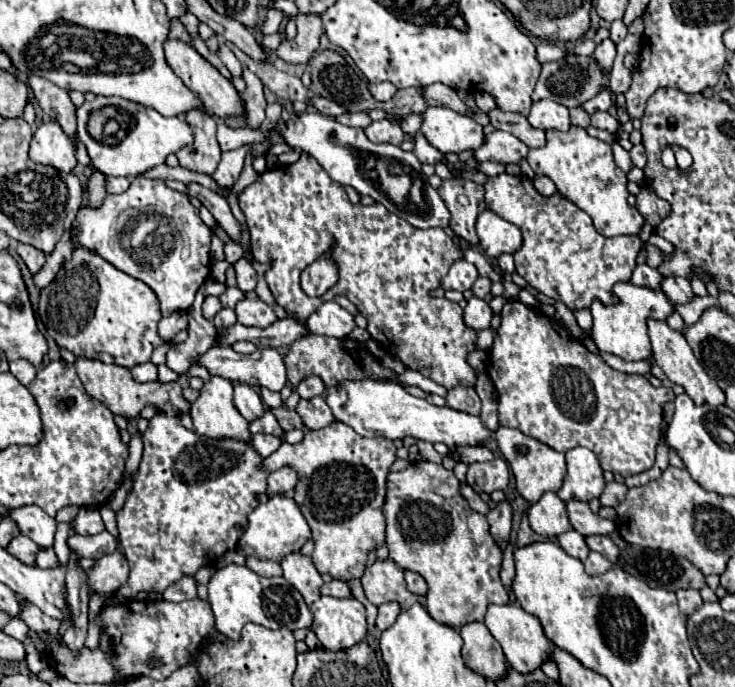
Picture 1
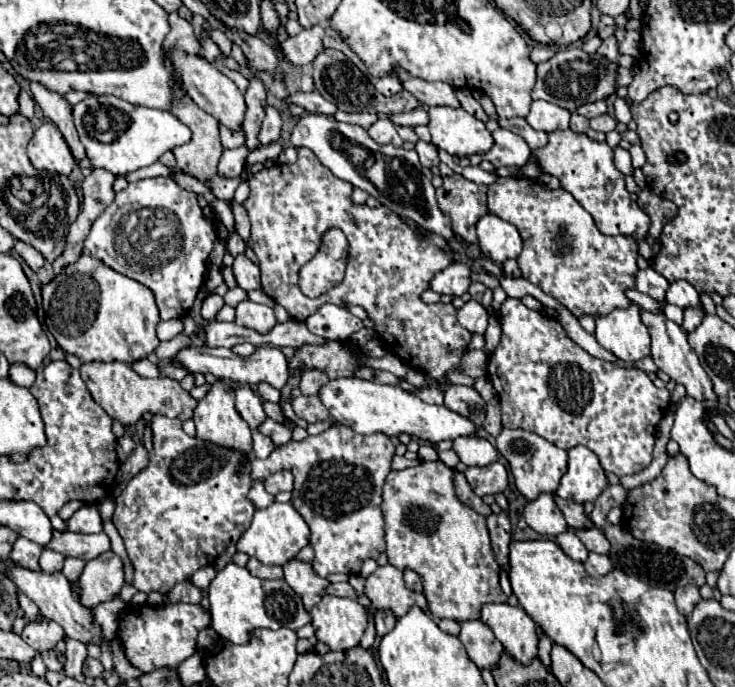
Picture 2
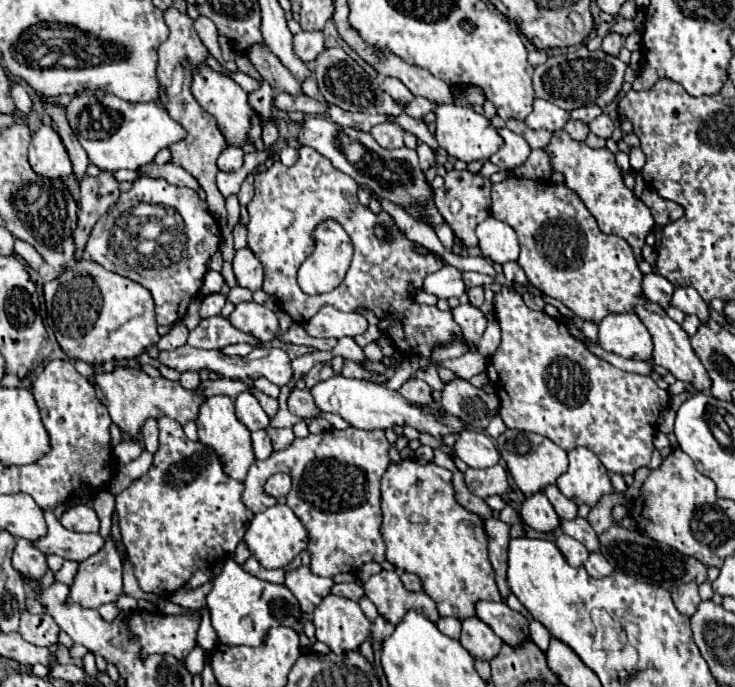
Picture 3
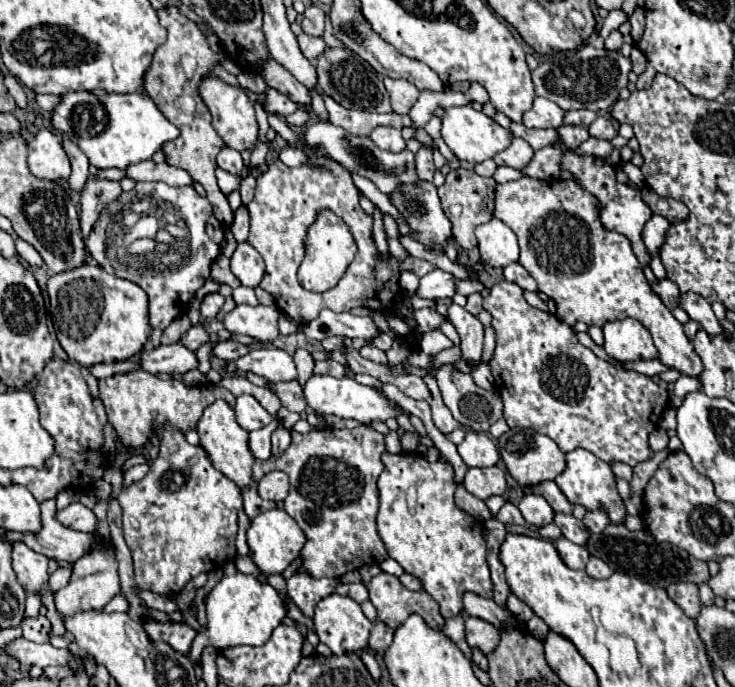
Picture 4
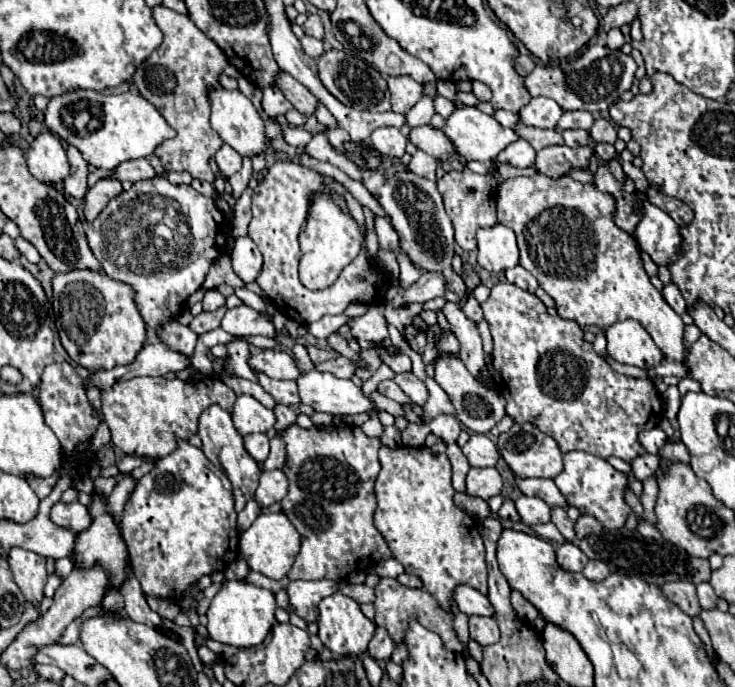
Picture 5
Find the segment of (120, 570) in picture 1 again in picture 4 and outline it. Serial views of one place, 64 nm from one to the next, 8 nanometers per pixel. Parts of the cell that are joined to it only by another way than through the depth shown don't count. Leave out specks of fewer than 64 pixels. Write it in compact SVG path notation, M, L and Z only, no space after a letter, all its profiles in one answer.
M110 466L104 477L104 480L110 482L112 485L112 494L107 500L98 500L96 506L94 506L94 514L98 518L98 534L102 536L104 540L104 548L98 548L94 550L92 554L80 558L74 562L72 566L72 576L70 576L70 582L60 588L58 592L54 592L54 606L60 614L60 618L64 616L74 616L76 612L84 612L84 610L98 610L102 608L104 604L108 604L118 592L120 592L120 580L118 580L118 562L116 562L116 556L114 552L108 548L110 546L110 530L108 530L108 522L106 522L106 506L110 498L116 498L122 490L123 474L120 469L115 466Z

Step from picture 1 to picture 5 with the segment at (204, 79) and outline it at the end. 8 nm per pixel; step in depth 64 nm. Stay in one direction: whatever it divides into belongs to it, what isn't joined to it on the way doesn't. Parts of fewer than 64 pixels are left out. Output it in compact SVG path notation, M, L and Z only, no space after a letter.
M218 88L210 94L212 100L212 114L210 114L210 124L212 128L220 134L220 138L232 146L240 156L248 156L254 158L262 152L266 152L270 148L270 138L264 132L264 120L258 114L258 110L254 108L254 104L250 102L250 98L246 98L240 90L224 90Z

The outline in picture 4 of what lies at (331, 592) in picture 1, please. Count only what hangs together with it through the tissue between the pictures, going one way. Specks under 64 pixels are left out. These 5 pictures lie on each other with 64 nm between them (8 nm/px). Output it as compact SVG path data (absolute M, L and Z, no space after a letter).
M358 582L358 584L340 584L340 586L336 588L336 594L350 596L350 598L356 600L358 604L362 604L364 600L370 598L370 596L368 596L368 588L366 588L362 582Z

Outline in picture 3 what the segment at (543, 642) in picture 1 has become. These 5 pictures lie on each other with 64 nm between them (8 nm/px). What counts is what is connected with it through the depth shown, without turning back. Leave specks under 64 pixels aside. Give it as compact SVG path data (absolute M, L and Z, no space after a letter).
M478 600L474 604L476 616L486 622L506 644L520 644L528 638L528 618L510 610L506 602L486 602Z

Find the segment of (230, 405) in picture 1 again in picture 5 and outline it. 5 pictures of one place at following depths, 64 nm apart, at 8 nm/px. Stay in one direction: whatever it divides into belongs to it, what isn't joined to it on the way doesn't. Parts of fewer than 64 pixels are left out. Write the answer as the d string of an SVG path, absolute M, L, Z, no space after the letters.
M210 406L208 410L204 410L202 416L200 416L198 436L202 438L202 450L204 450L206 458L208 458L216 468L224 468L228 480L232 482L234 508L236 508L236 512L240 512L240 510L246 506L246 502L254 496L254 490L256 490L256 484L258 484L258 480L260 480L262 470L258 468L258 462L244 450L242 436L236 432L230 412L222 410L220 406Z

